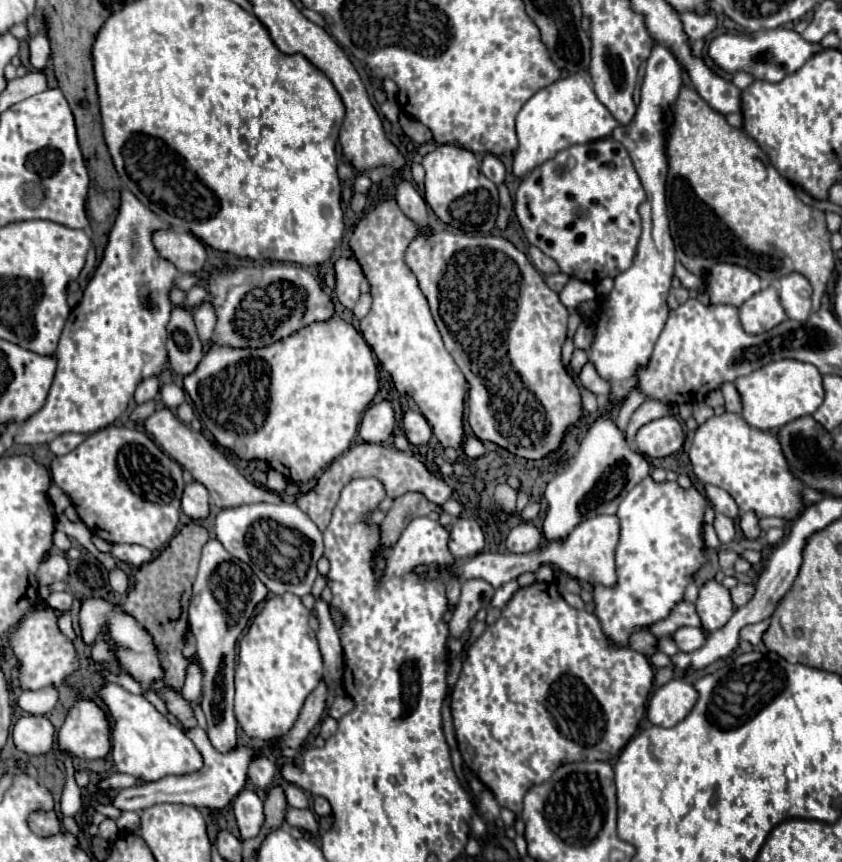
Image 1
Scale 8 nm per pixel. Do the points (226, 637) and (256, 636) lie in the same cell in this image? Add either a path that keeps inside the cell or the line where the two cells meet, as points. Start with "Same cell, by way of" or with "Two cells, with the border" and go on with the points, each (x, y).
Two cells, with the border (236, 717), (234, 712), (234, 678), (238, 658), (238, 640), (245, 633), (255, 613), (257, 613), (259, 607), (266, 601), (269, 595)

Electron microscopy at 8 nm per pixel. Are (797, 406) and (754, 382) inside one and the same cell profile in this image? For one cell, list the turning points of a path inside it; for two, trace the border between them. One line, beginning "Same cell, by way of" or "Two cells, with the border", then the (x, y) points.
Same cell, by way of (779, 406), (772, 400)

